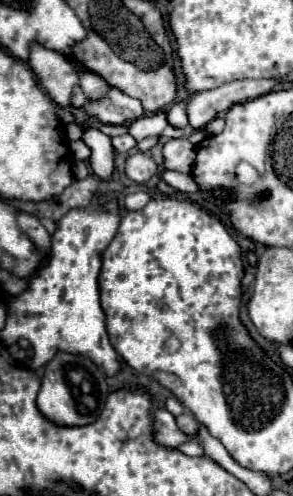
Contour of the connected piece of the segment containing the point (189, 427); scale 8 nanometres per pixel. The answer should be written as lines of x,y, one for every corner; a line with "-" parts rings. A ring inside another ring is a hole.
185,411
185,413
181,413
181,415
177,415
175,417
175,421
177,421
177,425
179,425
179,429
187,435
187,437
197,437
197,431
199,431
199,423
197,423
197,419
189,413
189,411

